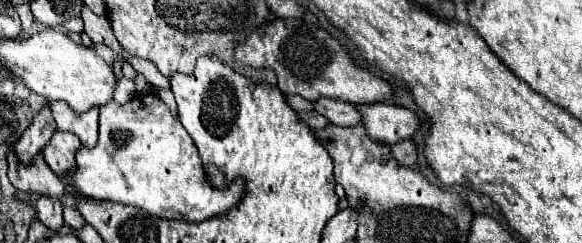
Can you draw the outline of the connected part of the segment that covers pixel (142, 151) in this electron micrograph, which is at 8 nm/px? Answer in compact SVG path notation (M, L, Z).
M136 94L130 102L118 104L110 102L100 108L100 138L94 148L80 148L76 154L76 170L70 174L70 180L62 178L66 190L78 190L90 198L112 200L120 204L138 206L154 216L186 222L202 222L214 216L222 216L240 204L242 194L246 192L242 178L228 182L224 188L214 188L208 180L208 172L202 166L202 158L190 134L182 128L178 114L172 114L170 108L156 94Z

